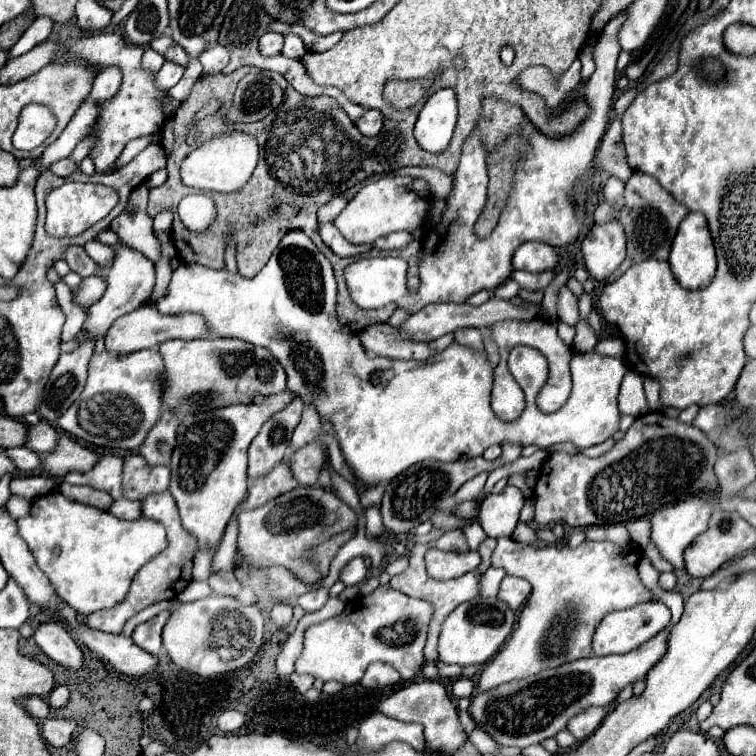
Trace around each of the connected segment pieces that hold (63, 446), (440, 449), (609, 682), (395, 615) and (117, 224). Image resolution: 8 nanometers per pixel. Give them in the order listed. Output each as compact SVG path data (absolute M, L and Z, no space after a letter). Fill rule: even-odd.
M64 434L64 436L60 436L56 450L44 456L42 468L46 474L50 474L54 478L64 478L72 470L76 470L76 472L92 470L96 460L98 460L98 454L94 450L82 446L80 442L76 442L68 434Z
M290 230L284 238L282 238L282 242L280 242L280 246L276 248L276 252L272 254L272 258L268 260L268 264L264 266L264 270L260 270L258 274L256 274L256 278L244 278L244 276L240 276L240 274L232 274L232 272L228 272L228 270L212 270L212 268L206 268L206 266L200 266L200 264L180 264L176 270L174 270L174 274L172 274L172 282L170 282L170 286L168 286L168 296L166 298L162 298L162 300L158 300L156 302L156 306L158 306L158 310L162 312L162 314L184 314L184 312L200 312L204 318L206 318L206 324L208 324L208 328L210 328L210 332L212 334L216 334L216 336L222 336L222 338L240 338L240 340L246 340L246 342L250 342L250 344L254 344L254 346L262 346L262 348L268 348L278 360L280 360L280 364L286 368L286 374L288 374L288 390L294 394L294 396L298 396L302 402L306 402L306 404L310 404L310 406L314 406L316 408L316 412L320 414L320 420L322 422L330 422L332 424L332 428L334 428L334 432L336 432L336 438L338 438L338 444L340 444L340 450L342 450L342 454L344 454L344 460L346 460L346 464L348 464L348 468L352 470L352 476L354 476L354 480L362 486L362 488L372 488L372 486L378 486L378 484L382 484L382 482L390 482L394 476L398 476L400 472L404 472L406 468L410 468L412 464L416 464L416 462L422 462L422 460L430 460L430 458L434 458L434 460L440 460L440 462L452 462L452 460L460 460L462 456L468 456L468 458L476 458L476 456L482 456L482 452L488 448L488 446L492 446L492 444L502 444L502 442L514 442L514 444L518 444L518 446L540 446L540 448L550 448L550 446L554 446L554 444L558 444L558 442L570 442L570 444L574 444L576 448L588 448L588 446L594 446L594 444L600 444L600 442L604 442L604 440L608 440L608 438L612 438L614 436L614 432L618 430L618 422L620 422L620 410L618 410L618 392L620 392L620 384L622 384L622 378L624 378L624 374L628 372L628 364L622 360L622 358L610 358L610 356L606 356L608 358L608 372L606 372L606 364L604 364L604 356L602 354L598 354L596 350L590 350L590 352L578 352L578 354L574 354L574 360L570 362L570 358L572 358L572 350L558 338L558 332L556 332L556 326L558 326L558 322L556 320L548 320L548 318L534 318L534 320L530 320L530 322L526 322L526 320L504 320L504 322L496 322L496 324L492 324L490 328L492 328L492 338L494 338L494 342L498 344L498 350L500 350L500 362L498 362L498 366L496 366L496 370L492 370L492 366L490 366L490 362L488 362L488 358L486 358L486 352L472 352L472 348L464 348L462 344L450 344L446 350L442 350L442 352L438 352L436 356L432 356L432 358L428 359L425 362L414 362L414 360L408 360L408 362L404 362L404 360L392 360L392 358L384 358L384 356L368 356L368 352L364 350L364 346L360 344L360 340L358 340L358 336L350 330L350 328L344 328L344 324L340 324L338 322L338 316L336 316L336 280L334 280L334 272L332 272L332 264L330 264L330 260L314 246L314 242L304 234L304 232L300 232L300 230ZM568 362L570 362L570 366L574 366L574 388L572 388L572 382L570 382L570 366L568 366ZM524 394L526 396L532 396L532 400L528 400L528 406L526 406L526 410L524 410Z
M668 630L660 632L640 648L628 654L612 656L590 656L584 660L574 660L562 664L560 668L548 668L528 680L514 680L512 684L502 684L488 692L478 692L472 698L470 714L496 742L502 746L526 748L530 744L540 744L542 740L564 730L568 720L588 706L608 706L626 684L642 680L646 672L664 656Z
M378 586L370 596L362 596L350 604L340 616L314 624L304 634L304 650L296 660L298 674L310 674L324 682L336 680L356 684L362 680L372 662L392 664L404 680L414 678L424 664L424 644L428 624L432 620L432 604L410 598L392 586Z
M146 184L138 186L124 208L124 212L112 220L110 230L120 236L120 240L144 256L148 256L152 262L160 260L160 242L154 236L152 230L152 218L146 214L148 204L148 192L150 188Z

